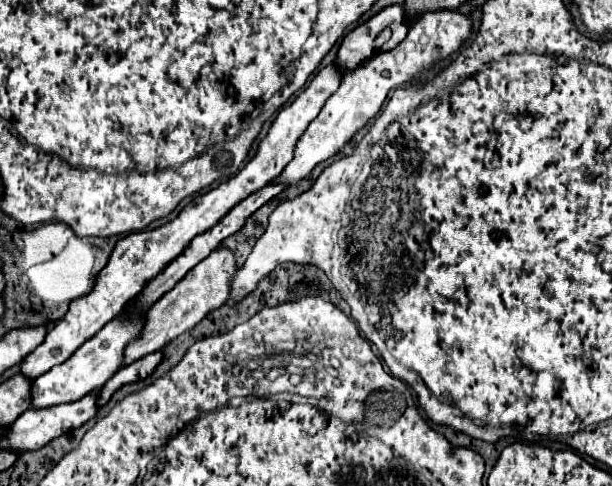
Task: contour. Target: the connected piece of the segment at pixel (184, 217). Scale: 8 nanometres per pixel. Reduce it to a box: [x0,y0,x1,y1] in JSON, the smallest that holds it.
[21,63,341,379]

